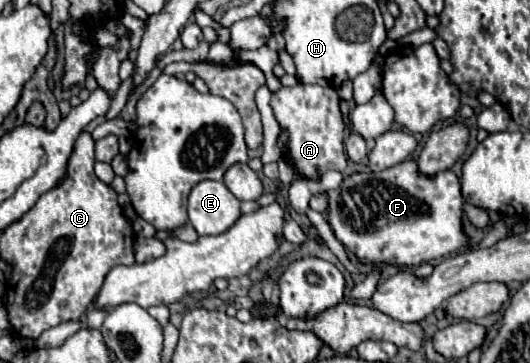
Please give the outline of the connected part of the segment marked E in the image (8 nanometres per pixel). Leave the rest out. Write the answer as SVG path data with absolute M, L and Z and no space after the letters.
M200 181L188 195L188 217L198 235L218 235L240 217L240 201L222 181Z

